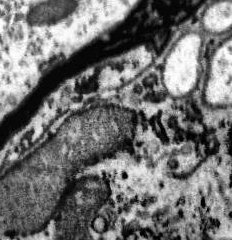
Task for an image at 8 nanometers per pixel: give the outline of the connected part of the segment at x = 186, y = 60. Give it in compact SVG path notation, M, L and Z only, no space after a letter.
M183 35L163 65L163 85L171 97L187 97L199 83L201 75L201 35Z

